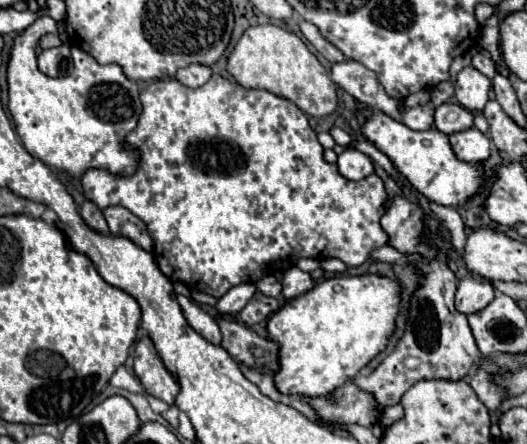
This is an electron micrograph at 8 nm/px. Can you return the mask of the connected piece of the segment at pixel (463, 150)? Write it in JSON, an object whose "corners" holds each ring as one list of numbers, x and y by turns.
{"corners":[[475,126,467,128,463,132,451,134,449,140,451,140,453,152,463,162,477,164,477,162,487,160,489,154,491,154,491,140,483,132,479,132]]}

